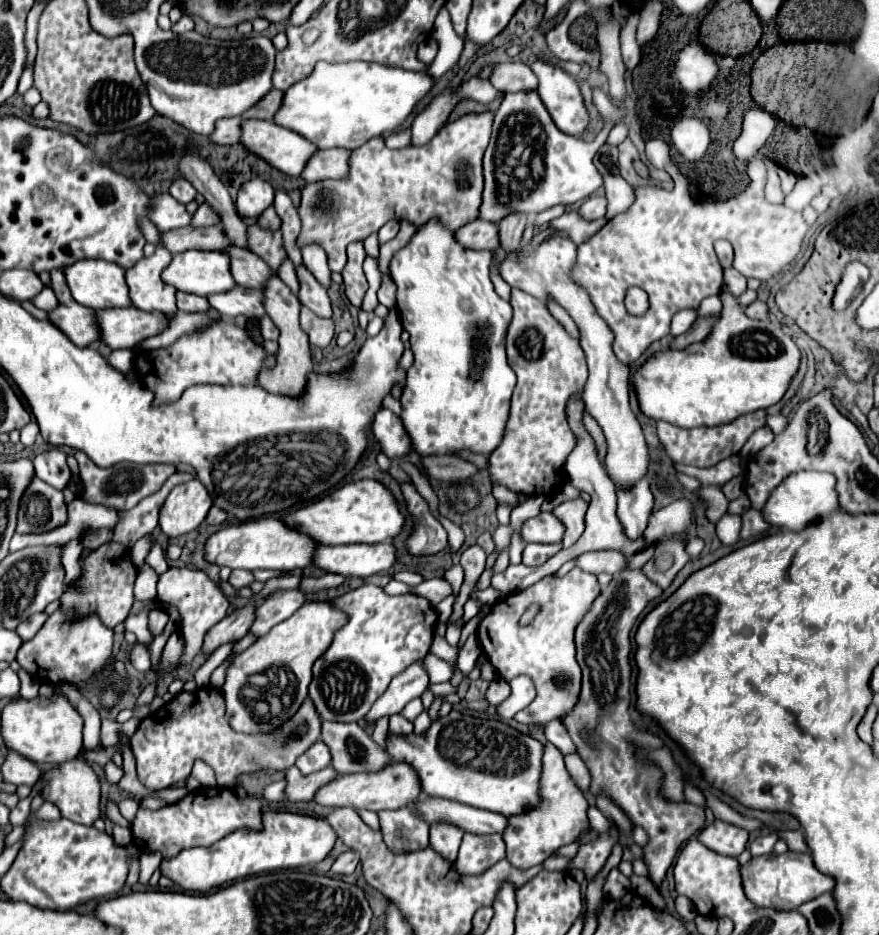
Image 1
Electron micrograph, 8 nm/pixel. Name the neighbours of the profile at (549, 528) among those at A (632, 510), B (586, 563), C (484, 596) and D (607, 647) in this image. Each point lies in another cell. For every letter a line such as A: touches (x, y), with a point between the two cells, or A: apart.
A: apart
B: apart
C: apart
D: apart

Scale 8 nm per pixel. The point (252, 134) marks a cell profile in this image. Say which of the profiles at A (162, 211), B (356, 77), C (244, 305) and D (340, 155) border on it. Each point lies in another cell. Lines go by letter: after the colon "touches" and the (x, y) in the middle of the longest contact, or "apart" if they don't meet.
A: apart
B: touches (297, 132)
C: apart
D: touches (307, 164)

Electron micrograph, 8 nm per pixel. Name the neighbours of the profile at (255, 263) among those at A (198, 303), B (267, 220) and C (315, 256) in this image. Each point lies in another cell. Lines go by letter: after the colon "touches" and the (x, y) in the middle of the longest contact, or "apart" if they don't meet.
A: apart
B: apart
C: apart

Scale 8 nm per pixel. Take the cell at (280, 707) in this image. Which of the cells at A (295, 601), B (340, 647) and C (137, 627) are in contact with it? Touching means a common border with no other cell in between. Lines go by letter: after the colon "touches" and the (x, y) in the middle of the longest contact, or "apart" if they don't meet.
A: touches (282, 620)
B: touches (329, 645)
C: apart

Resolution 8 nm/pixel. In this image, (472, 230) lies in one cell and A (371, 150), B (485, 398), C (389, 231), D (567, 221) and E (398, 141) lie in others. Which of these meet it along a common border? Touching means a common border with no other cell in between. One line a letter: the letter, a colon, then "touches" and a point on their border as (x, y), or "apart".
A: touches (466, 224)
B: touches (466, 246)
C: apart
D: apart
E: apart

